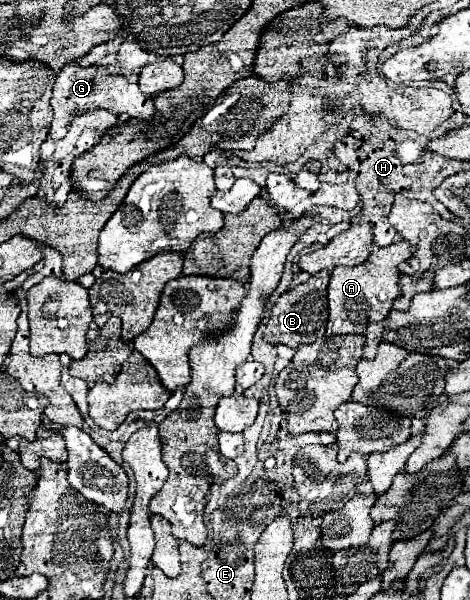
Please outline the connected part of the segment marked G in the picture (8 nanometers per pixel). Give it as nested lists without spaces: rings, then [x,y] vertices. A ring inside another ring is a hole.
[[[79,61],[67,63],[55,79],[55,87],[51,93],[51,107],[53,107],[53,121],[49,135],[53,139],[61,139],[67,135],[69,125],[77,113],[93,111],[93,109],[107,109],[109,113],[117,115],[119,123],[125,123],[127,119],[149,119],[153,117],[153,99],[145,97],[139,89],[139,85],[131,85],[123,75],[111,75],[105,67],[81,67]]]

